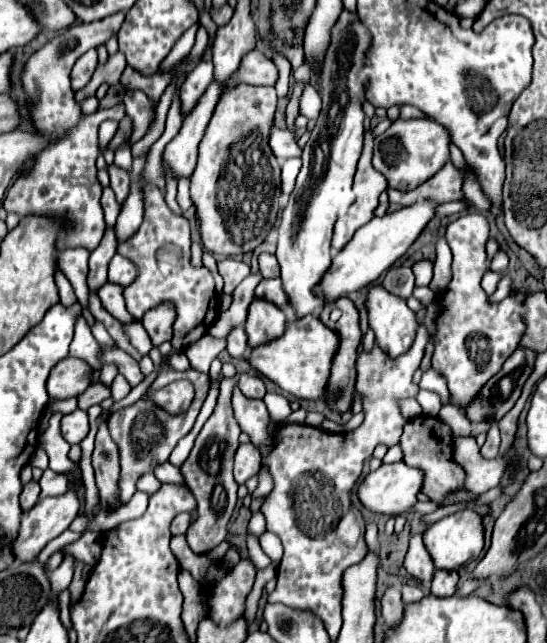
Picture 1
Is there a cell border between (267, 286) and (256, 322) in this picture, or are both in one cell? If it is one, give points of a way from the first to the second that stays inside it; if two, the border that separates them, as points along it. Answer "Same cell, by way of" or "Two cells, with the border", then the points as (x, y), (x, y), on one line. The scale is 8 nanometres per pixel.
Two cells, with the border (254, 298), (265, 298), (265, 301), (270, 301), (271, 303), (273, 303), (273, 305), (279, 306), (281, 309)

